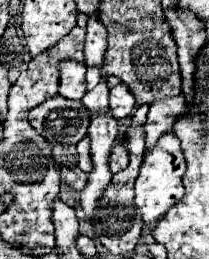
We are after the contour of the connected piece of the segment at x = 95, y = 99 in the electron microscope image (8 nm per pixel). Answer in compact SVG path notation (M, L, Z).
M102 74L102 80L100 84L86 92L86 96L82 98L82 104L88 108L88 112L92 114L106 114L108 112L108 86L106 86L106 76Z

